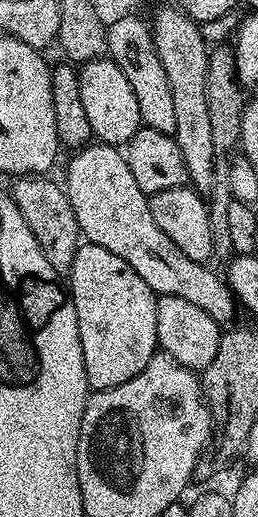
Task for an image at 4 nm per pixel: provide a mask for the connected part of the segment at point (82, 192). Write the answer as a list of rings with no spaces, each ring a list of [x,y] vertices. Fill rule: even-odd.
[[[90,142],[77,149],[71,156],[74,157],[66,164],[64,189],[81,235],[89,243],[104,246],[104,250],[112,250],[116,258],[124,258],[124,262],[128,262],[128,266],[132,266],[132,270],[136,270],[136,274],[140,274],[140,278],[144,278],[144,282],[148,282],[150,289],[158,296],[184,298],[200,306],[200,310],[204,310],[204,314],[212,317],[219,326],[229,325],[229,320],[234,316],[236,300],[227,281],[223,277],[221,280],[210,266],[188,258],[188,254],[184,254],[184,250],[180,250],[180,246],[176,246],[176,242],[172,242],[172,238],[168,238],[168,234],[164,234],[164,230],[156,226],[156,218],[152,218],[147,193],[142,192],[136,178],[132,178],[132,170],[125,155],[115,145]]]

